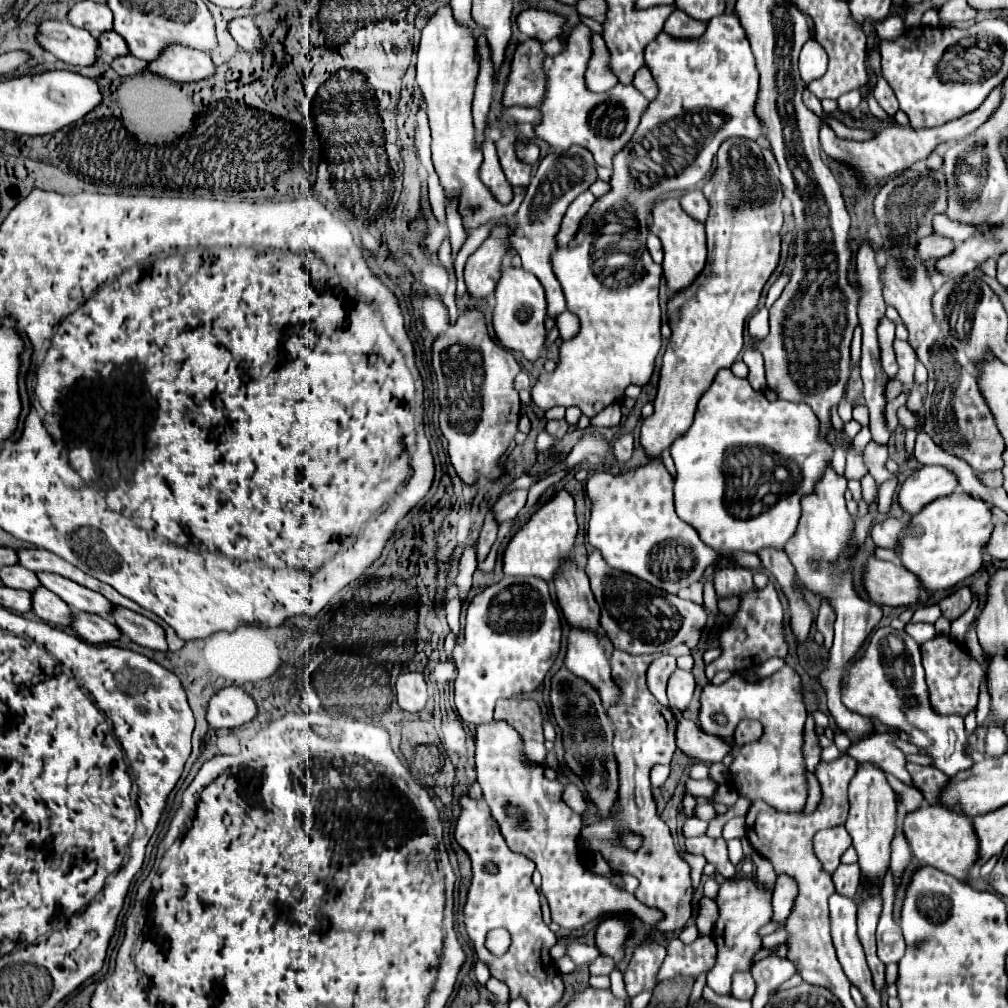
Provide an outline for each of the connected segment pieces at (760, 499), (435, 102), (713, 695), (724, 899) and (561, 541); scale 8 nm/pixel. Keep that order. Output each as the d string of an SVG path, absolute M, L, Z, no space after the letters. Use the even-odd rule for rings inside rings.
M720 370L718 374L716 374L716 378L714 378L714 382L712 382L712 386L704 392L704 396L700 398L700 426L690 426L690 430L682 436L682 438L678 438L674 444L672 444L672 448L670 448L670 454L672 454L672 458L674 458L674 464L676 464L676 482L674 482L674 504L676 504L676 512L680 514L680 518L684 520L684 522L688 522L688 524L692 524L696 530L698 530L698 534L700 534L700 538L710 546L710 548L716 548L716 550L720 550L722 554L726 554L726 552L732 552L732 550L746 550L746 552L756 552L756 550L760 550L760 548L768 548L768 546L774 546L774 548L784 548L784 544L788 542L788 538L794 534L794 530L796 530L796 524L798 524L798 518L800 518L800 498L802 498L802 494L808 494L808 492L812 492L814 490L814 484L818 482L818 478L820 478L820 474L824 472L824 468L826 468L826 464L832 460L832 452L834 452L834 446L830 444L830 442L826 442L824 438L820 438L818 436L818 418L814 416L814 412L808 408L808 406L804 406L804 404L792 404L792 402L786 402L786 400L774 400L774 402L770 402L762 392L756 392L756 390L752 390L752 386L748 384L748 380L746 378L738 378L738 376L734 376L730 370ZM750 448L760 448L760 452L766 456L768 454L768 458L762 458L762 456L754 456L754 450L750 452ZM728 452L732 452L732 464L728 462ZM752 458L762 458L762 462L760 462L760 466L750 466L750 470L748 470L748 460L750 462L754 462ZM722 464L724 464L724 470L732 470L730 472L730 496L726 496L726 478L724 478L724 472L722 472Z
M446 4L438 8L426 22L420 34L420 44L418 44L418 64L416 64L416 82L424 94L426 106L428 106L428 118L430 118L430 130L432 130L432 162L436 168L436 174L440 176L440 182L444 186L446 194L460 194L460 214L464 218L464 228L474 230L476 226L486 224L490 218L498 216L512 216L520 207L524 195L516 194L512 201L503 205L496 200L496 196L486 190L486 186L478 178L478 168L482 164L482 150L474 148L474 126L472 126L472 98L474 98L474 88L476 88L476 78L478 78L478 62L476 62L476 38L474 32L468 24L460 24L454 14L452 6ZM470 206L478 206L474 212Z
M784 666L782 670L774 672L772 676L764 678L758 684L750 684L744 678L740 678L738 674L734 674L732 678L728 678L720 686L708 684L702 690L702 700L700 702L702 702L702 708L700 708L700 718L698 720L700 720L702 730L708 732L708 734L716 734L720 738L730 740L736 724L742 718L756 718L764 724L764 736L760 740L732 748L734 762L730 764L730 774L732 774L732 786L736 788L736 792L740 796L748 796L750 800L764 800L778 810L802 810L804 804L806 804L808 792L806 792L806 780L804 780L806 766L804 766L804 758L802 758L802 734L804 734L804 722L806 722L806 708L804 708L802 694L800 694L800 676L790 666ZM714 714L726 716L726 724L714 722L712 720Z
M734 878L722 882L716 904L718 904L718 922L712 930L712 938L718 944L718 960L716 966L708 972L708 986L716 994L728 994L732 974L738 970L750 970L752 956L760 950L760 936L756 932L760 926L770 922L772 904L770 904L770 892L758 890L754 878Z
M558 490L510 538L510 542L508 542L508 546L506 546L506 550L502 554L504 574L506 576L538 576L538 578L550 580L556 574L562 560L566 556L570 556L576 532L578 532L578 524L576 524L574 500L566 490Z

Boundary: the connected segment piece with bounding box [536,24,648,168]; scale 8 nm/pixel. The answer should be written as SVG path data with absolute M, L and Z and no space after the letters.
M578 24L564 38L562 52L552 56L552 64L546 68L546 92L538 106L544 114L544 126L536 126L536 134L552 148L568 150L570 146L584 146L592 152L596 164L610 168L612 156L632 138L640 124L648 100L632 84L618 84L614 90L602 94L588 92L584 86L584 68L590 54L590 28Z

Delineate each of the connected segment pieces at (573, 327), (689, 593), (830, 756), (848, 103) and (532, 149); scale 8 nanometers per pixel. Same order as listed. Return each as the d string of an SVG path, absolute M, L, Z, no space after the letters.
M564 310L562 314L556 316L556 326L558 326L558 330L560 330L562 340L566 340L566 338L572 338L572 336L578 332L580 322L578 322L578 318L576 318L572 312Z
M698 581L691 584L691 586L681 588L678 592L678 596L697 604L703 604L703 582Z
M830 744L830 746L822 748L820 760L822 760L822 762L834 762L834 760L838 760L838 758L844 756L844 754L846 754L846 752L840 752L840 750L836 748L836 744Z
M852 90L852 92L848 92L848 94L844 94L844 96L838 98L838 106L840 106L840 110L844 110L844 112L850 112L850 110L858 108L860 102L862 102L860 90Z
M524 144L524 146L518 146L516 154L524 162L536 162L540 158L540 149L536 144Z

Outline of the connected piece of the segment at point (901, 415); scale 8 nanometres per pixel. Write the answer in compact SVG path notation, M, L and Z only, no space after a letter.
M898 408L898 420L900 420L900 424L902 426L908 426L908 428L912 428L912 426L916 426L916 424L922 424L924 426L924 418L918 418L914 412L910 412L908 408Z

